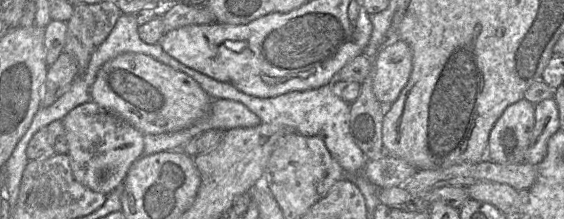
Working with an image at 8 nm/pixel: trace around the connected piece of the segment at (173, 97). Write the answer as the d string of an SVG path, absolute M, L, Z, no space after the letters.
M125 52L107 61L90 87L91 101L128 122L143 134L174 132L205 117L213 98L186 73L149 55Z

